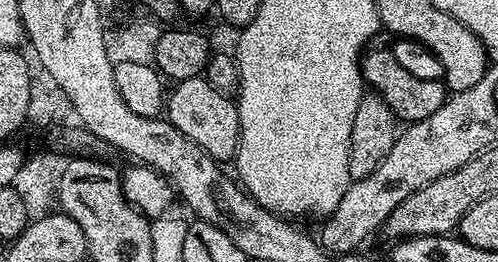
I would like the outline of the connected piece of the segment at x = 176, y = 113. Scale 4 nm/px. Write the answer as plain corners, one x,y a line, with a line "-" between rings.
204,77
182,79
174,87
177,88
174,91
172,88
167,95
169,122
179,129
179,133
191,137
191,141
195,141
195,145
199,145
199,149
203,149
211,158
218,161
232,160
241,140
236,102
230,96
219,93
219,89
212,87

